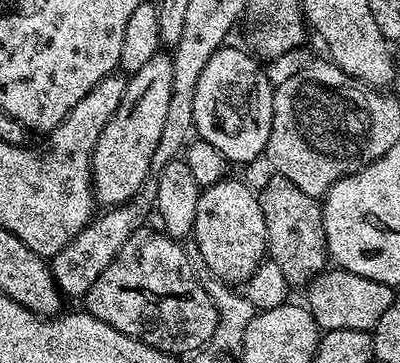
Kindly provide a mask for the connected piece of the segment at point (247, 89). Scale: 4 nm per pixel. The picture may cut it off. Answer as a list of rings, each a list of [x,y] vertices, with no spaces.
[[[230,48],[218,49],[212,55],[212,59],[208,59],[208,65],[204,67],[204,71],[200,71],[200,83],[196,83],[196,95],[192,99],[194,133],[201,140],[212,143],[216,151],[226,156],[227,162],[254,161],[265,154],[268,135],[272,131],[272,103],[275,86],[271,85],[269,79],[266,78],[265,68],[249,52],[246,54],[242,49]]]

